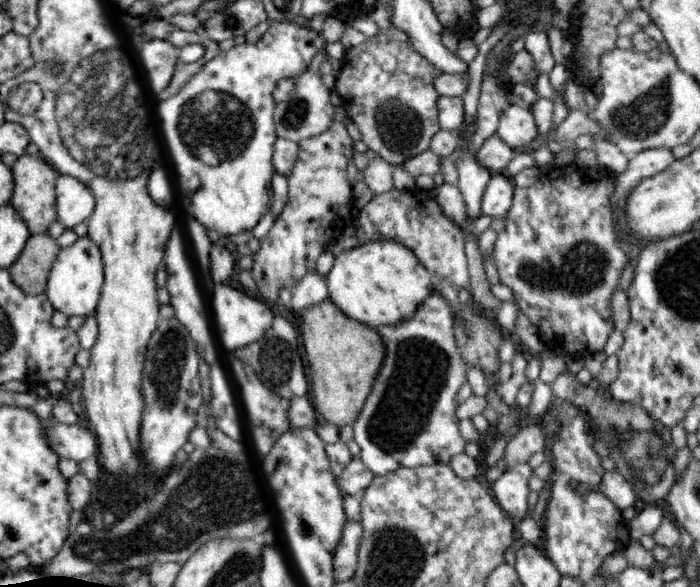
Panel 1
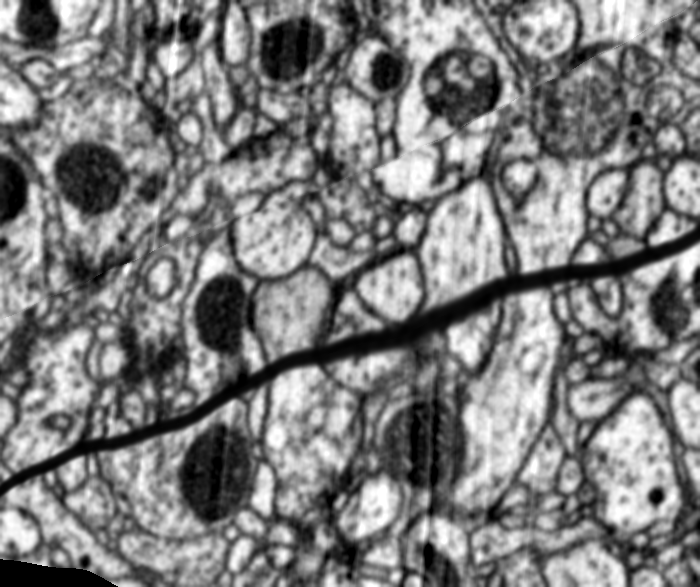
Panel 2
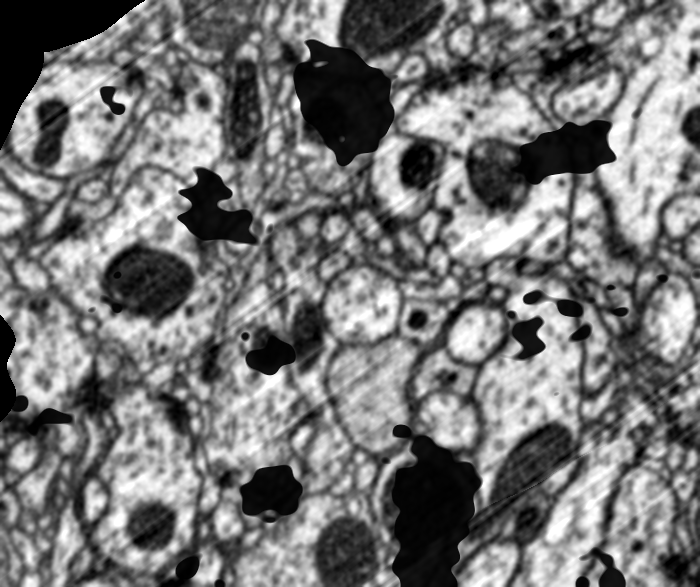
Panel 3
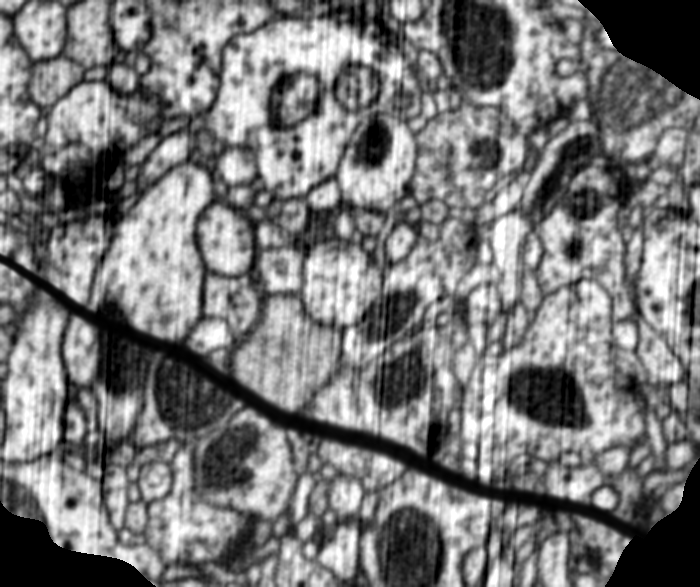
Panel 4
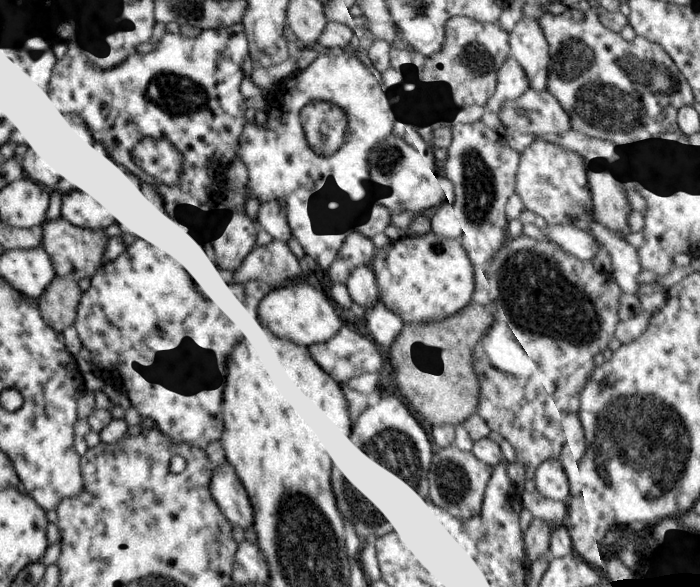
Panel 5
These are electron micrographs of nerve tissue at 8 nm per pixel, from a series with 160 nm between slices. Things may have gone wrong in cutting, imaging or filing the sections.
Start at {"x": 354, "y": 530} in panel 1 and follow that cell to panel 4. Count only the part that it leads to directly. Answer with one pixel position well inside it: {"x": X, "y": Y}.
{"x": 154, "y": 482}

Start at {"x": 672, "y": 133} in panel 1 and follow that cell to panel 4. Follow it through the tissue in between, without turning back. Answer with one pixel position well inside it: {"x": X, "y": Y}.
{"x": 696, "y": 290}

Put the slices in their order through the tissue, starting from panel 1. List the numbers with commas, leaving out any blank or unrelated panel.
1, 2, 3, 4, 5

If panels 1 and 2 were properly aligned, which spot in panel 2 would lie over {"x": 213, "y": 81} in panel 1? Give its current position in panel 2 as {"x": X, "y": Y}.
{"x": 476, "y": 36}

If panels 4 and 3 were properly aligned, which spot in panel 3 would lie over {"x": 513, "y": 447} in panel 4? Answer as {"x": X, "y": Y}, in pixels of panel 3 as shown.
{"x": 123, "y": 338}

